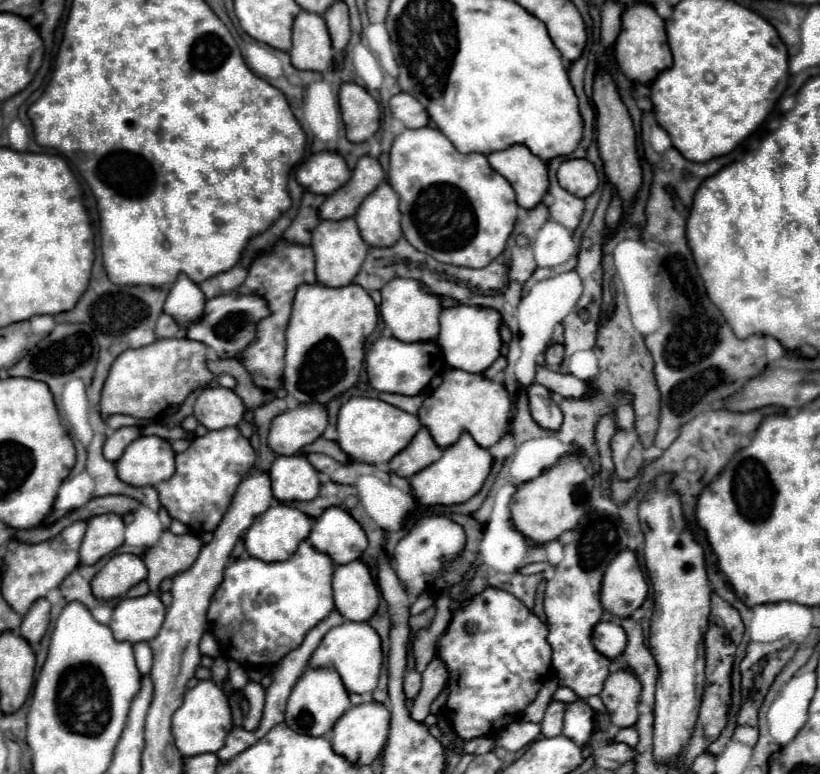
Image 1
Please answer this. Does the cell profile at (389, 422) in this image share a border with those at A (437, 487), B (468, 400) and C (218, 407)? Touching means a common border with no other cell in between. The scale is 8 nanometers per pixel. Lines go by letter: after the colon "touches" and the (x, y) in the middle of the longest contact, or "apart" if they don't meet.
A: apart
B: touches (419, 419)
C: apart

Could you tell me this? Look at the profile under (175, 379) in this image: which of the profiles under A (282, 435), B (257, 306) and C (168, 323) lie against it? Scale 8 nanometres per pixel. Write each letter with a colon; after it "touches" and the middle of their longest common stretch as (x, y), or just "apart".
A: apart
B: touches (199, 341)
C: touches (165, 337)

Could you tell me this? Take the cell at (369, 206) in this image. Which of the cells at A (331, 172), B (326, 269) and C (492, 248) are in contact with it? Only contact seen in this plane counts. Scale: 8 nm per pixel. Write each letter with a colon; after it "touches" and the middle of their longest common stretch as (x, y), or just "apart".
A: apart
B: touches (359, 231)
C: touches (398, 204)

